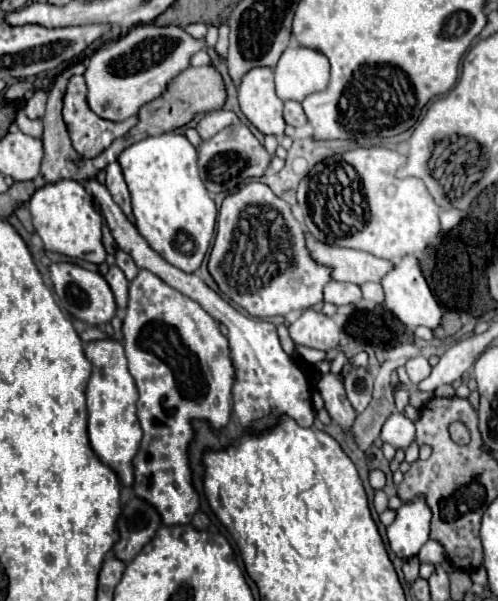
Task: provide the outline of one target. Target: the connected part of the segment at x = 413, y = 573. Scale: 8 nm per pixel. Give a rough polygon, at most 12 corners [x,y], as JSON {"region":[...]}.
{"region":[[419,558],[407,560],[403,566],[407,582],[419,576]]}

